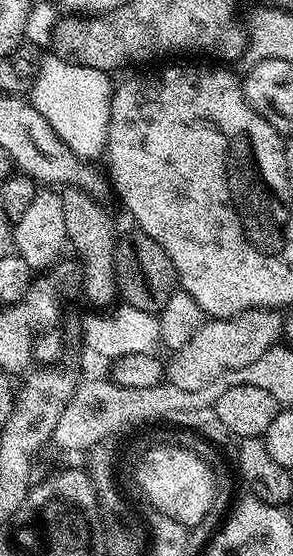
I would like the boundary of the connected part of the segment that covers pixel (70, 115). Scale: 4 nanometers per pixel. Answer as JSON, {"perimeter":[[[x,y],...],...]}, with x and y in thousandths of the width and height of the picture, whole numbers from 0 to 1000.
{"perimeter":[[[212,110],[205,117],[174,117],[160,131],[147,131],[147,153],[174,153],[174,182],[215,182],[215,245],[205,254],[225,257],[229,266],[270,286],[311,286],[297,282],[341,281],[355,268],[338,261],[338,246],[352,246],[352,174],[365,174],[365,155],[338,153],[338,124],[294,124],[273,117],[242,117],[232,110]]]}

